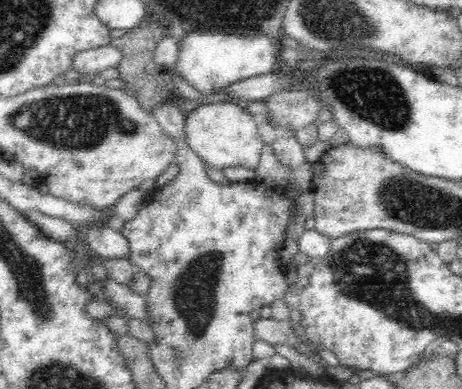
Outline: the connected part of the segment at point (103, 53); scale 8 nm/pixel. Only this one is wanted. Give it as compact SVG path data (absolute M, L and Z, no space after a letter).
M101 46L76 55L73 69L82 73L83 77L91 78L98 72L107 70L107 68L116 69L123 56L123 50L115 46Z

